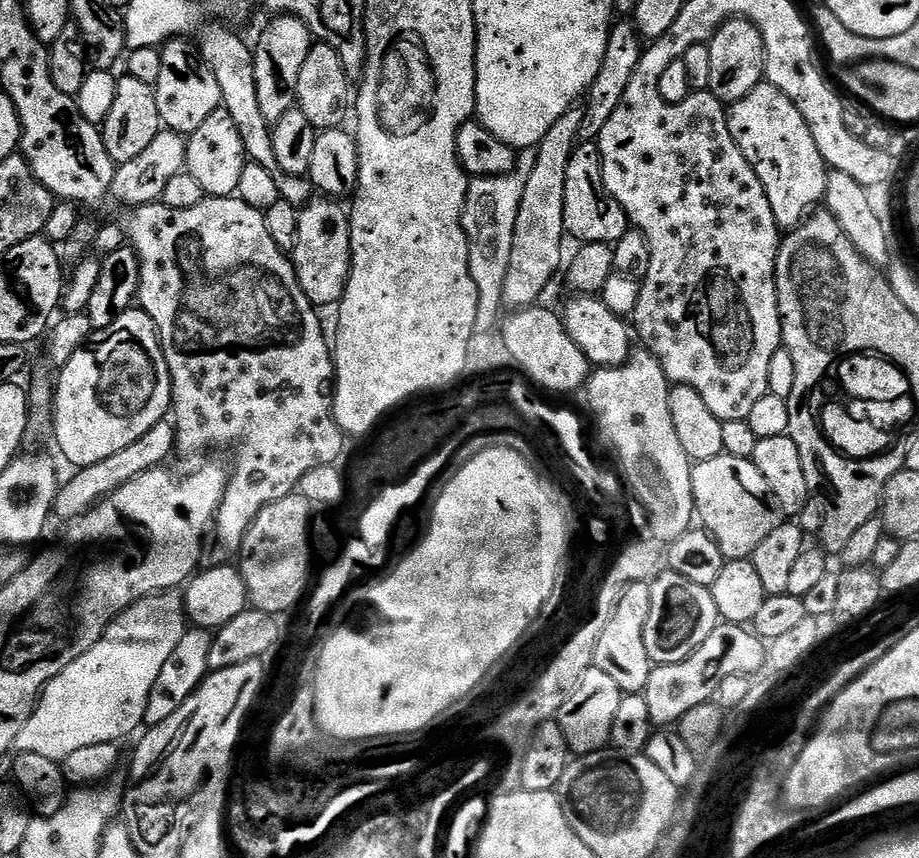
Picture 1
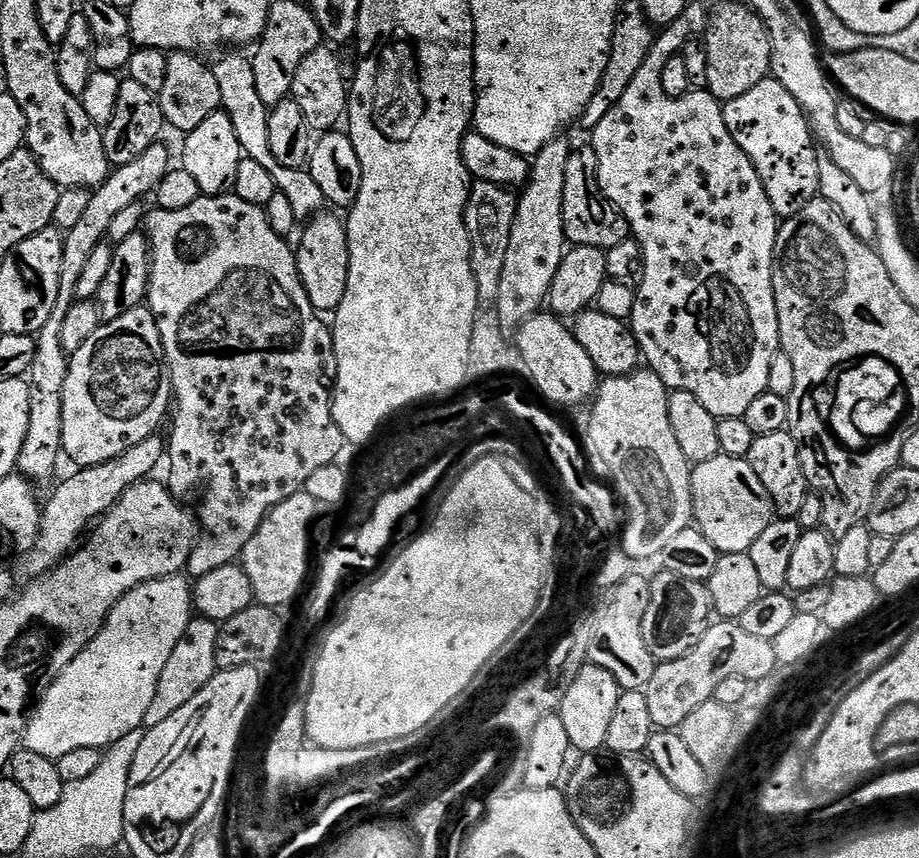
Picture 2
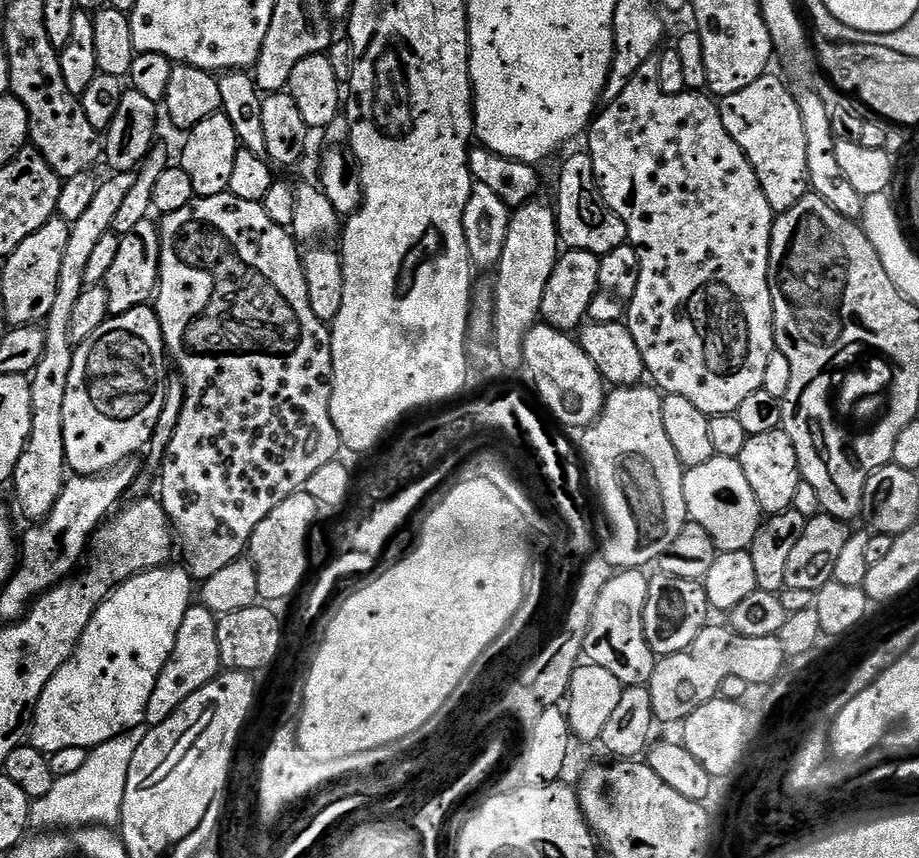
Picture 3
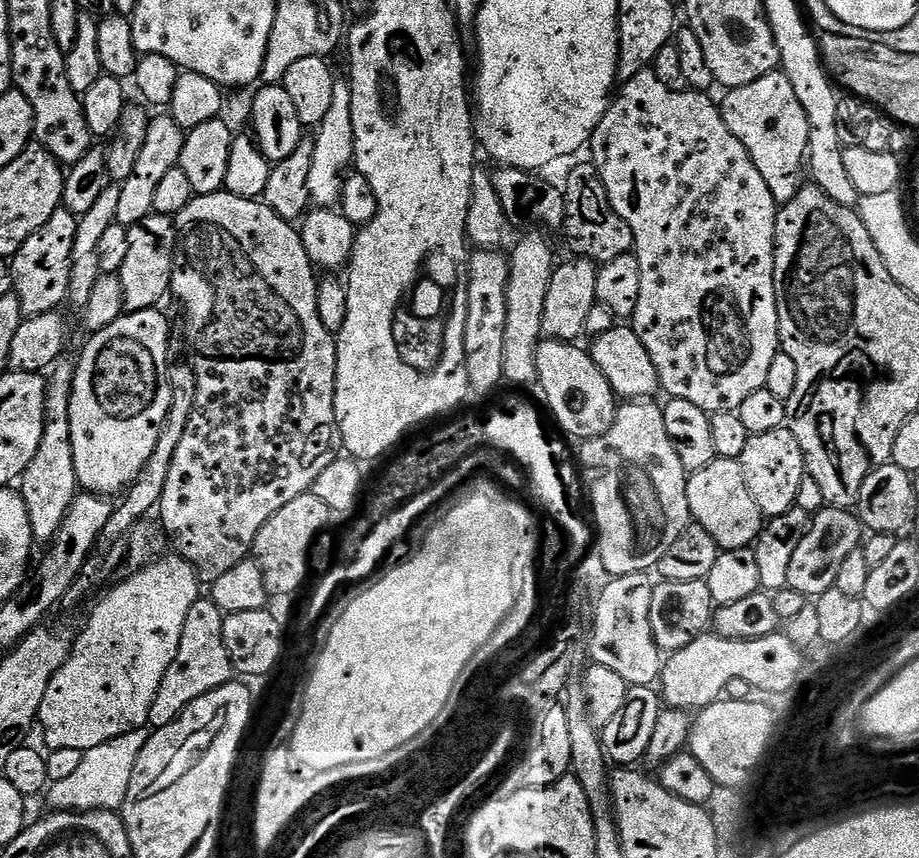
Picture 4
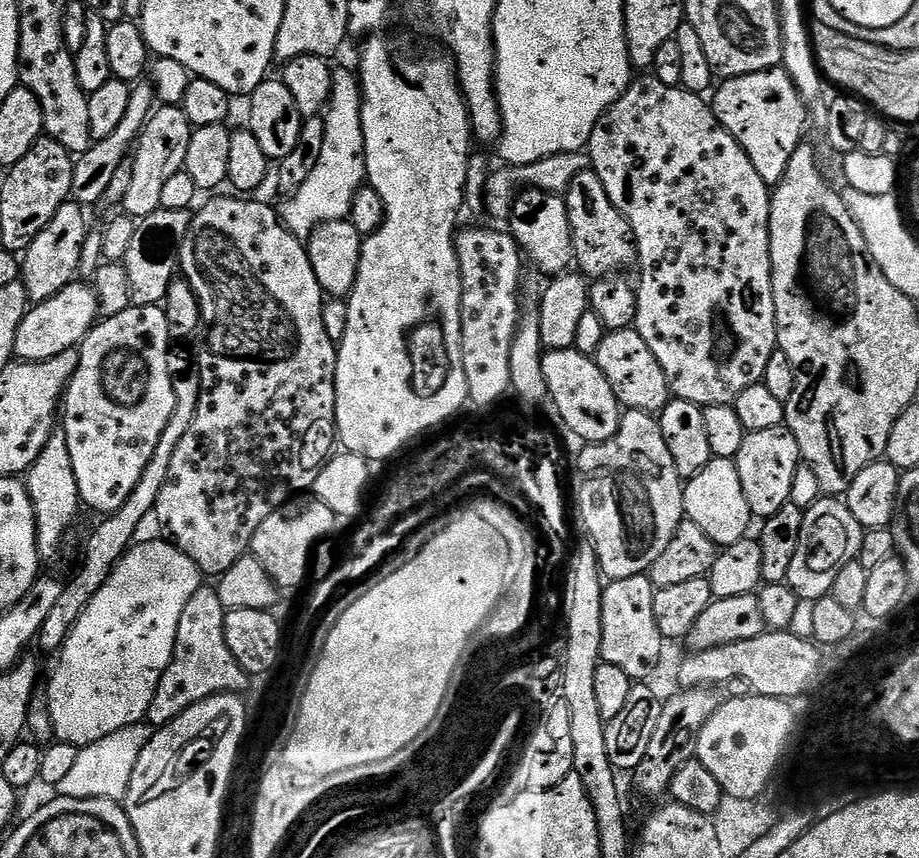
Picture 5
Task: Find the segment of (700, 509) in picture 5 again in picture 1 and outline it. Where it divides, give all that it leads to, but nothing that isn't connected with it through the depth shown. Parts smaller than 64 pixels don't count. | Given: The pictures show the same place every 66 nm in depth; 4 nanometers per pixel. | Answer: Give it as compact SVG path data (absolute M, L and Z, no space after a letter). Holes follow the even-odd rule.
M725 454L693 463L692 497L699 523L716 539L725 561L749 559L769 536L770 530L782 522L774 494L770 486L766 486L766 478L762 478L752 459Z

